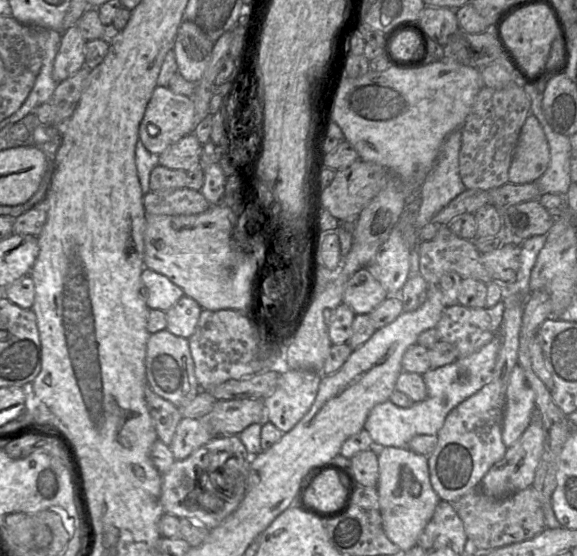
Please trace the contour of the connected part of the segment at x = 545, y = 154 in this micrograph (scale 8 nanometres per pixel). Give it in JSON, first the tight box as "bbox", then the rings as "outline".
{"bbox":[508,113,550,185],"outline":[[[531,113],[518,136],[508,171],[508,183],[519,185],[537,181],[550,163],[550,150],[544,131]]]}

